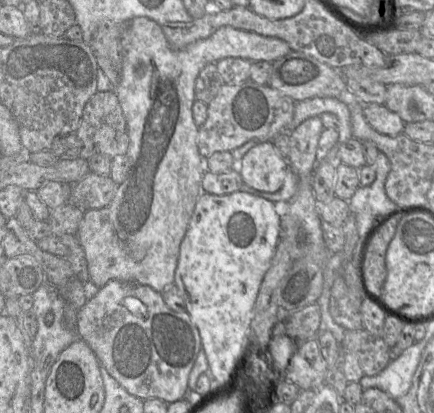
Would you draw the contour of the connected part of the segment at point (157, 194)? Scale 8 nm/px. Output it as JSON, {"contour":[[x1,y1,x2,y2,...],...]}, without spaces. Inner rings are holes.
{"contour":[[135,17,126,23,121,45,122,76,114,91,127,123,129,147,126,155,130,160,130,168,108,206,85,211,77,236,85,252,90,280,98,288,112,280,119,280,146,285,162,293,165,288,174,285,180,245,196,202,203,192,202,178,206,168,198,150,199,127,194,122,192,112,196,100,195,82,200,71,207,64,227,57,273,62,289,54,291,48,280,38,222,26,208,38,198,40,183,49,172,50,160,25,147,17]]}

